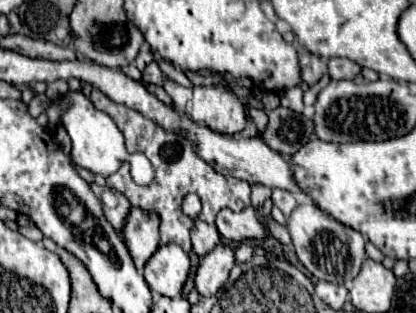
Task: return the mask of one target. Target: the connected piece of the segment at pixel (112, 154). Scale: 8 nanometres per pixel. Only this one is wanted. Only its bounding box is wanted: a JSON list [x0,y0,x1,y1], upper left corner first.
[62,91,128,179]

